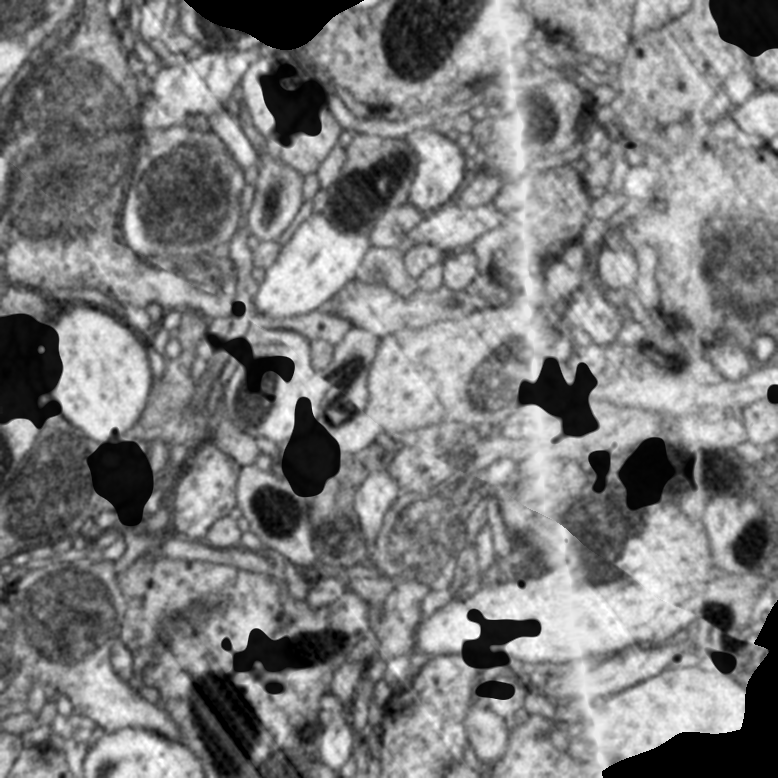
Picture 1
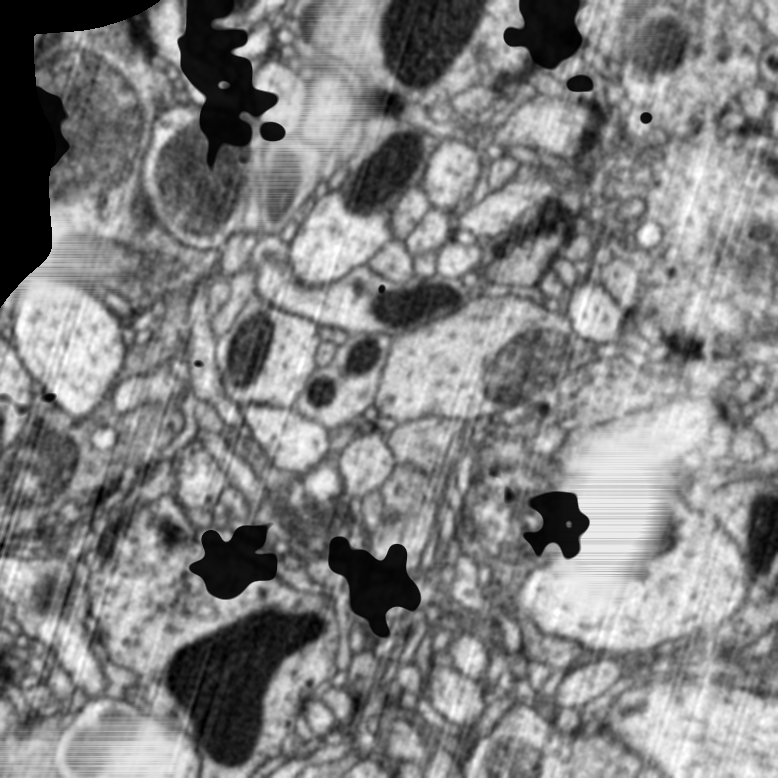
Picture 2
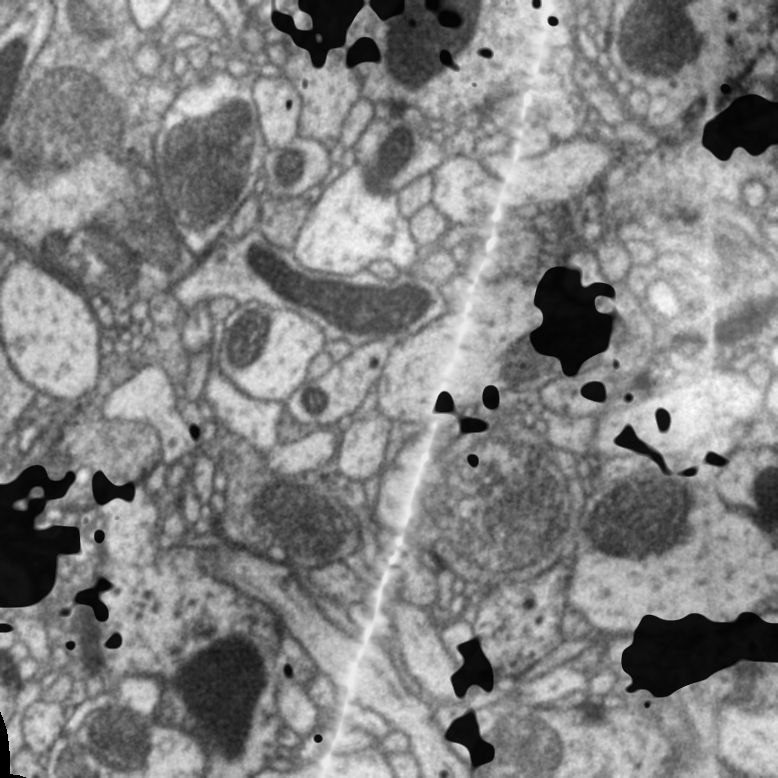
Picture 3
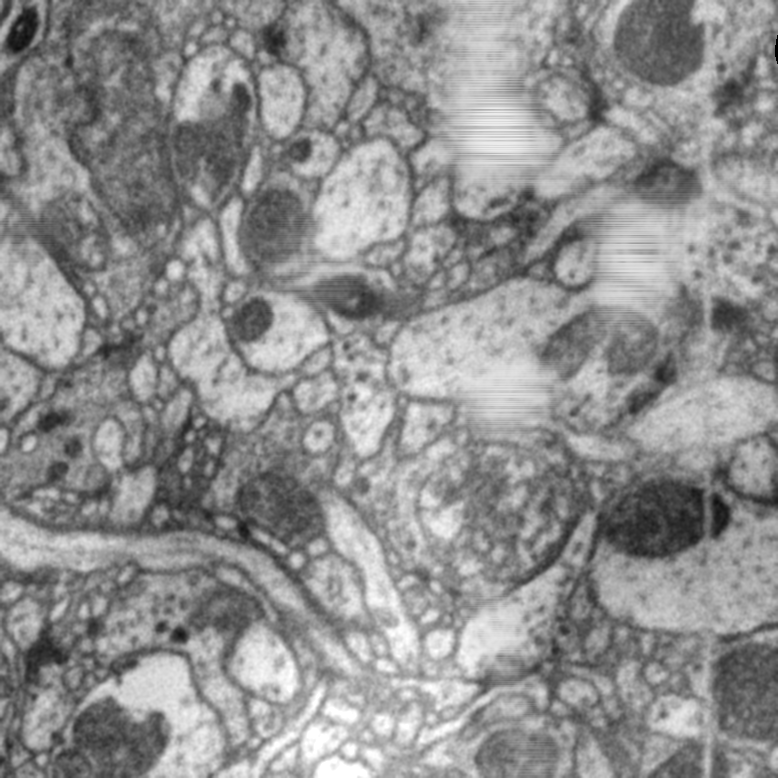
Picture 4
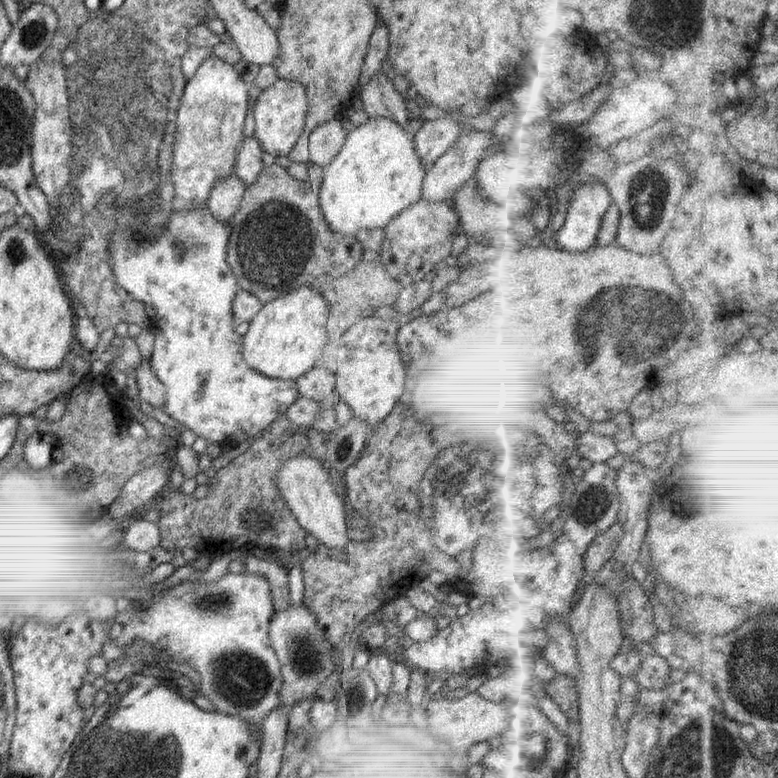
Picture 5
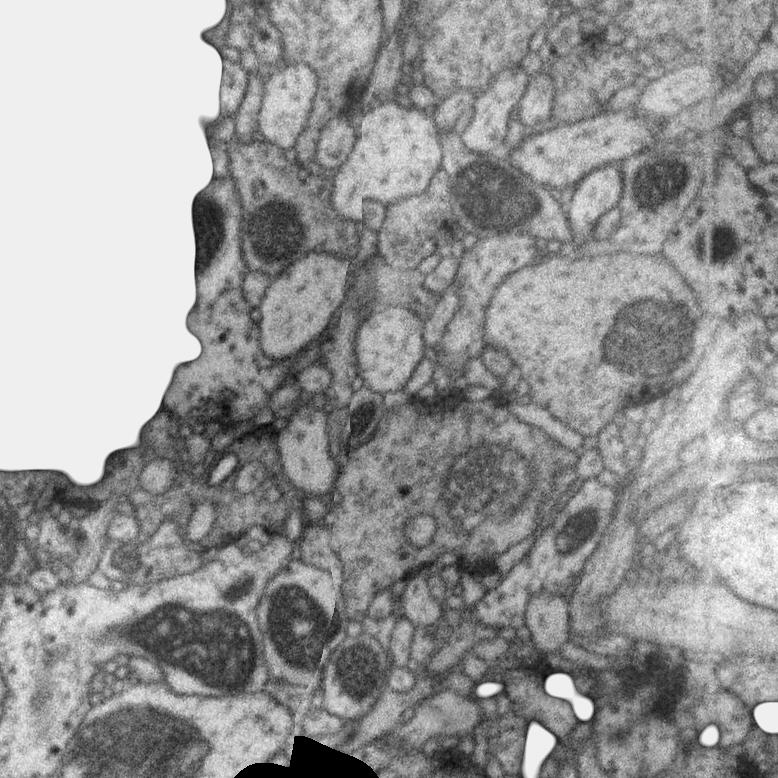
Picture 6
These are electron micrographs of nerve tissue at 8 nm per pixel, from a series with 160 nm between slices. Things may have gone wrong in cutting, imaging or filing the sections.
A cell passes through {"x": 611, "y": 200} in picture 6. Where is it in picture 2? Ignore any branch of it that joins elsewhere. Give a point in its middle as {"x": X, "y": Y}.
{"x": 596, "y": 317}

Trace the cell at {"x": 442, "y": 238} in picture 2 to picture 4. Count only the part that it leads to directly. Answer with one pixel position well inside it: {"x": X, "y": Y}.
{"x": 432, "y": 206}

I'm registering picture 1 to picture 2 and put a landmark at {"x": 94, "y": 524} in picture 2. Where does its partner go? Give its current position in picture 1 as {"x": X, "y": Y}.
{"x": 105, "y": 539}

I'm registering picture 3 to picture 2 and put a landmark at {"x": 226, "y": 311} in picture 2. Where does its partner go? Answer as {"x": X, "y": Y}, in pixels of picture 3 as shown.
{"x": 224, "y": 320}

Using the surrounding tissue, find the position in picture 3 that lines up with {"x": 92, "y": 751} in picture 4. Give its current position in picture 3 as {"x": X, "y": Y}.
{"x": 90, "y": 760}

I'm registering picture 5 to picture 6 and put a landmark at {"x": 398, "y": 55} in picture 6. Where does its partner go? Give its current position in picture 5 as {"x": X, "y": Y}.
{"x": 395, "y": 62}

